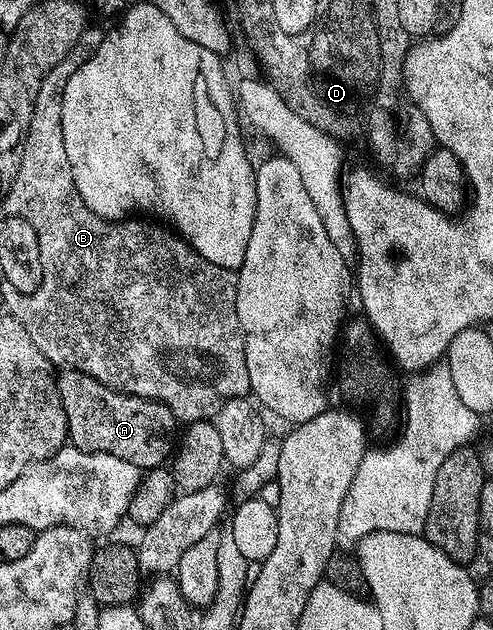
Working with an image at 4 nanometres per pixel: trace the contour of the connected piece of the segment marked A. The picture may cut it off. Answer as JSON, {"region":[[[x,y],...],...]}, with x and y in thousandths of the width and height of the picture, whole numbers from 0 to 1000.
{"region":[[[126,584],[116,619],[136,659],[138,698],[146,711],[164,713],[170,719],[215,719],[264,741],[286,743],[286,748],[333,740],[345,730],[363,687],[363,670],[331,640],[245,624],[201,608],[185,595],[162,592],[158,586]]]}

